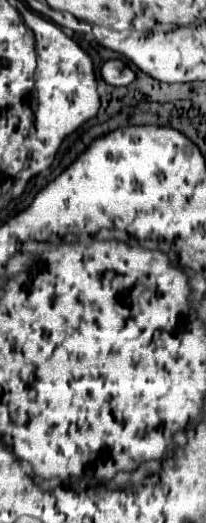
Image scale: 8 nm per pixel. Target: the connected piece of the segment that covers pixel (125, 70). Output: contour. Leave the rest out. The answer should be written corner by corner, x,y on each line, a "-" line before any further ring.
110,60
110,62
106,62
102,66
100,74
102,74
104,82
108,82
112,86
128,86
136,78
134,70
126,62
122,62
122,60

